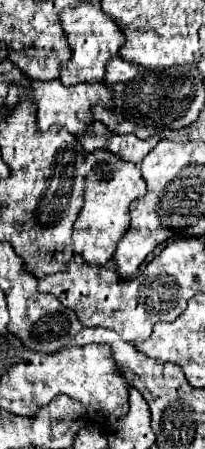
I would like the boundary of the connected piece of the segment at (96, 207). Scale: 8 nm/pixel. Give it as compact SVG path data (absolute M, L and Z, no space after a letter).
M92 151L86 155L86 161L98 163L92 165L84 181L84 207L72 227L74 253L86 259L86 263L104 265L112 259L120 235L128 229L128 205L132 199L138 199L146 193L146 183L138 171L138 165L122 161L116 155L110 155L110 151Z

